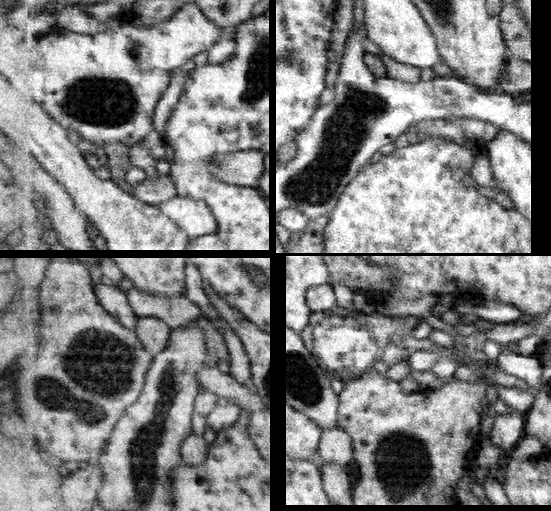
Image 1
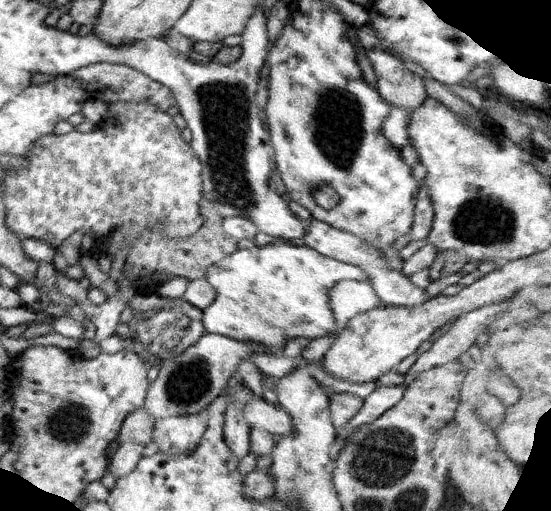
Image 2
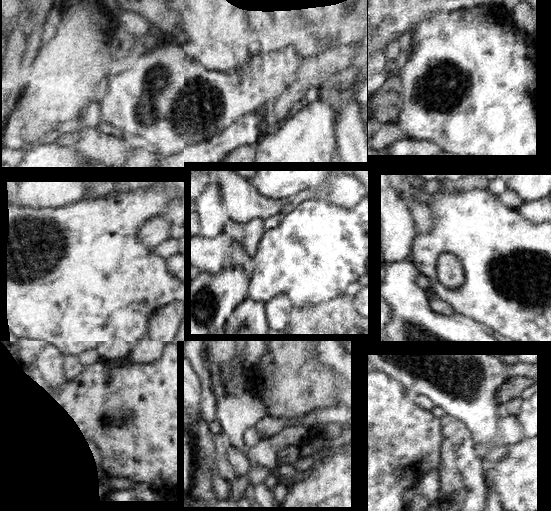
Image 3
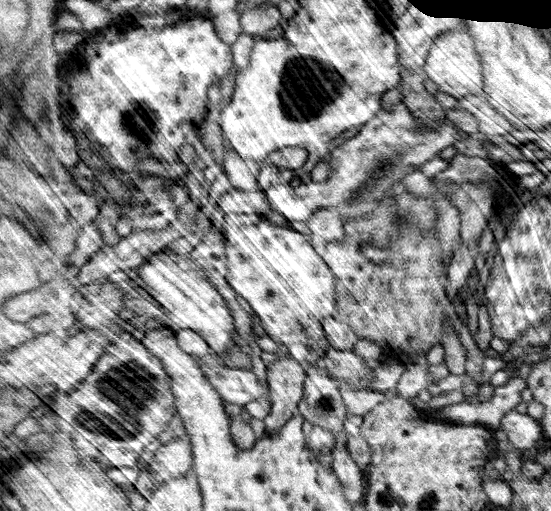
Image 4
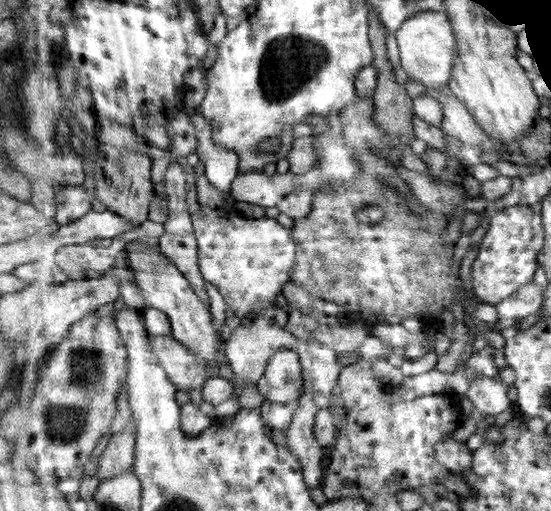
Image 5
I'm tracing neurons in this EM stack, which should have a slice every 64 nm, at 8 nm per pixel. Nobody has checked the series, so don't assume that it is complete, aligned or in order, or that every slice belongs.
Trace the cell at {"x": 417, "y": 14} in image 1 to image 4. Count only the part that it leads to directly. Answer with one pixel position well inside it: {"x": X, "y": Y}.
{"x": 454, "y": 65}

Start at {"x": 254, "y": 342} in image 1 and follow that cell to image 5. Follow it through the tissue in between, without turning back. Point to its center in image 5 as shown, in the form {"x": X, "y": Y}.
{"x": 284, "y": 379}

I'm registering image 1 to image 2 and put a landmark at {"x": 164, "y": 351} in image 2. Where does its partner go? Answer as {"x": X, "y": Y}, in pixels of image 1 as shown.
{"x": 333, "y": 362}

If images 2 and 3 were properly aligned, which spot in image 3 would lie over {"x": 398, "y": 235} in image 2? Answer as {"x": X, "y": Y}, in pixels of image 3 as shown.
{"x": 427, "y": 190}

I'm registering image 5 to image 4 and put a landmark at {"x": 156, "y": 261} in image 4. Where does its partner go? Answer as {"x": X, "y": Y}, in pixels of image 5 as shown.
{"x": 132, "y": 239}

